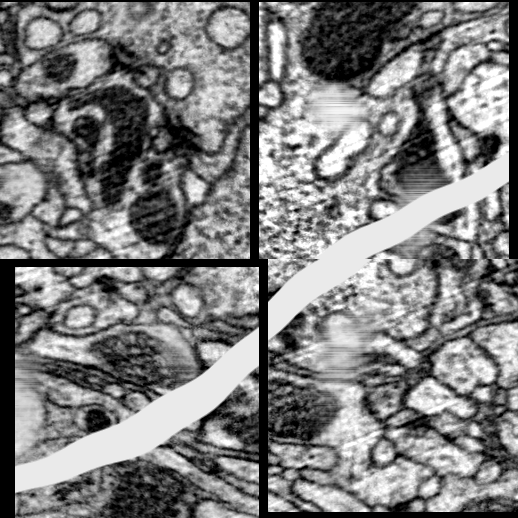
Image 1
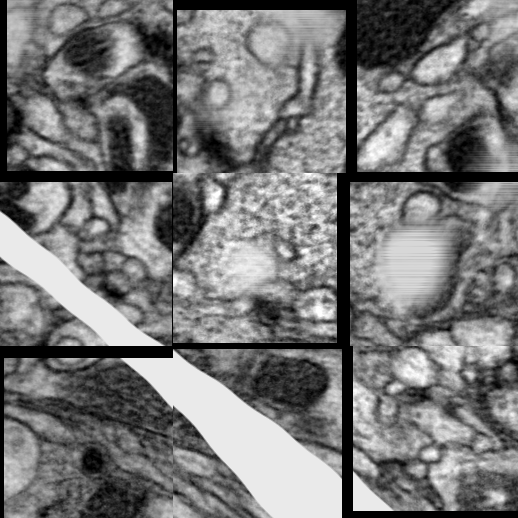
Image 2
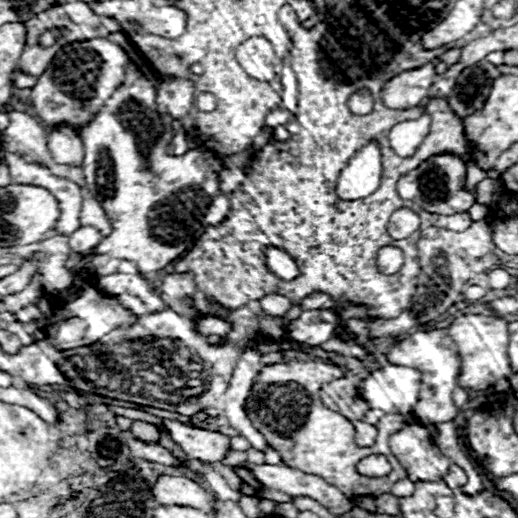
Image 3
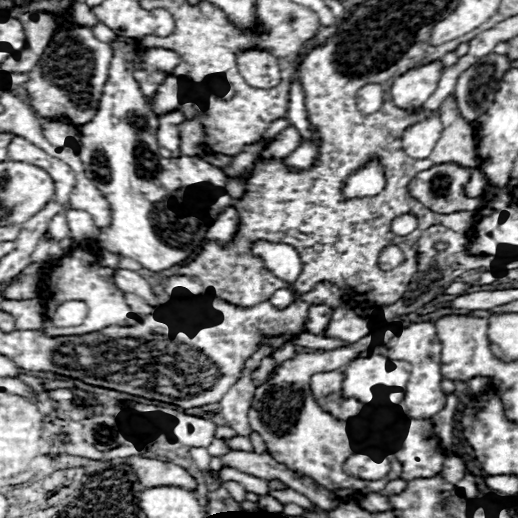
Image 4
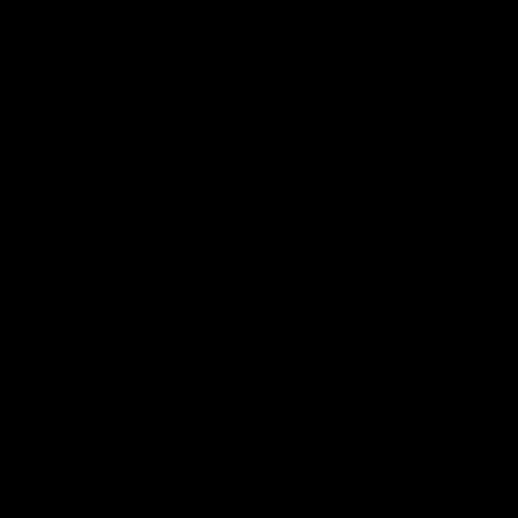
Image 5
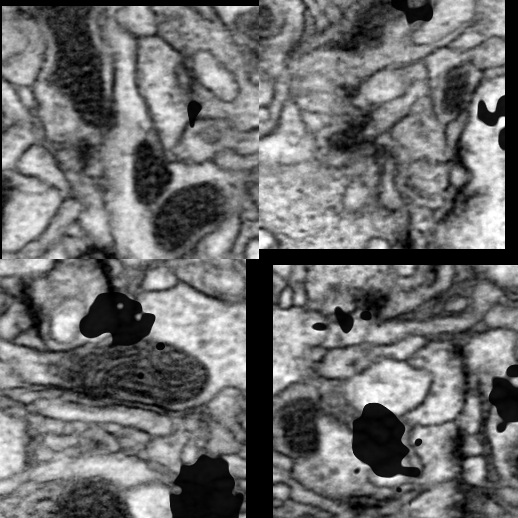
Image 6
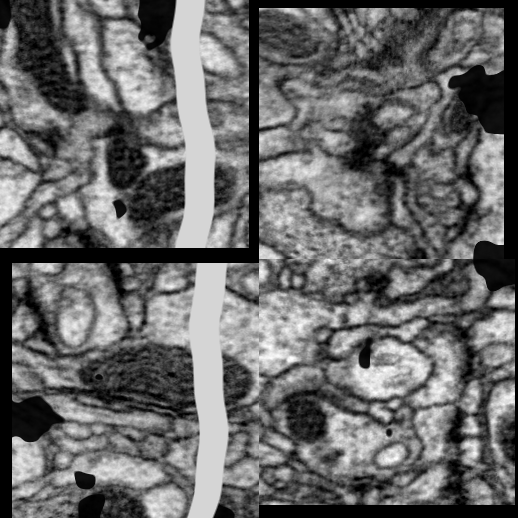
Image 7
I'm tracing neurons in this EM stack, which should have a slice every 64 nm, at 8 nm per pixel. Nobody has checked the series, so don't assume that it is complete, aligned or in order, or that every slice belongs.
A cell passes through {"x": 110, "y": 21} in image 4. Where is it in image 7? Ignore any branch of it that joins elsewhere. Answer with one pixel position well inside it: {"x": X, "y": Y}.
{"x": 107, "y": 0}

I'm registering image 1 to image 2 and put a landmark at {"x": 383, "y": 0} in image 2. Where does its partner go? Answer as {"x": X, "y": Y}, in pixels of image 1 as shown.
{"x": 341, "y": 12}

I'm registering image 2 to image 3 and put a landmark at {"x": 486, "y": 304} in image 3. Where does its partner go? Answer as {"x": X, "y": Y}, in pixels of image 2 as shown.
{"x": 486, "y": 308}

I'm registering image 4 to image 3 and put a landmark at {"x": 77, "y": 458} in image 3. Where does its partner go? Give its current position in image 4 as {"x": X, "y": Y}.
{"x": 69, "y": 444}

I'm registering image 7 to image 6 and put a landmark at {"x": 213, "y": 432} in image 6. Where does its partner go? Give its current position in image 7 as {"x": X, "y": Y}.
{"x": 256, "y": 436}

